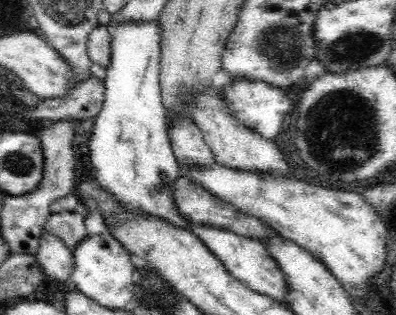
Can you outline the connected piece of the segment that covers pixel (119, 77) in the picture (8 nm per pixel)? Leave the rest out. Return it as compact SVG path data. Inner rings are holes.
M116 20L107 29L111 41L110 62L105 67L103 107L94 117L90 134L87 162L90 175L125 208L157 216L180 228L190 228L178 215L170 189L181 168L173 153L161 101L159 20L141 23Z

